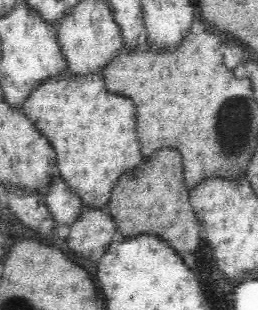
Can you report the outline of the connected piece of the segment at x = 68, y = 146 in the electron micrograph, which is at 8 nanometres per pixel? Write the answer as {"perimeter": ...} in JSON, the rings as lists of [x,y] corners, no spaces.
{"perimeter":[[[65,69],[61,75],[47,78],[37,86],[28,95],[21,111],[33,123],[37,123],[37,130],[49,140],[55,152],[57,175],[81,199],[85,207],[105,209],[111,191],[117,185],[117,179],[121,177],[121,171],[125,171],[125,167],[133,167],[133,163],[141,159],[139,143],[135,137],[135,105],[131,99],[107,93],[99,74],[77,75]]]}

